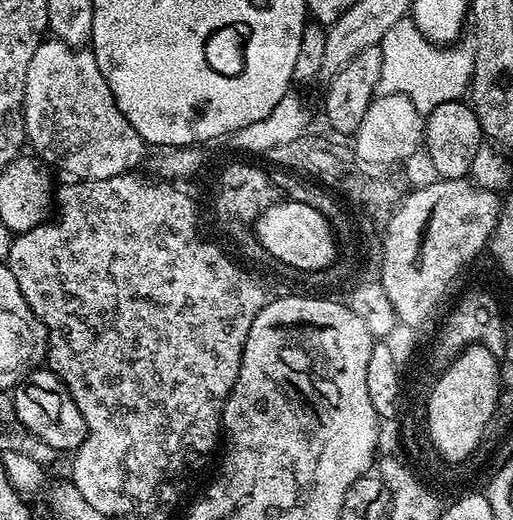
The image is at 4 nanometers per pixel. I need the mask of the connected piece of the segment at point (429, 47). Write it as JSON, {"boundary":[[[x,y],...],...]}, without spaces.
{"boundary":[[[411,19],[394,23],[379,43],[382,51],[382,75],[379,92],[408,96],[414,107],[427,115],[438,103],[459,101],[469,92],[472,83],[473,46],[452,43],[447,47],[428,41]]]}

